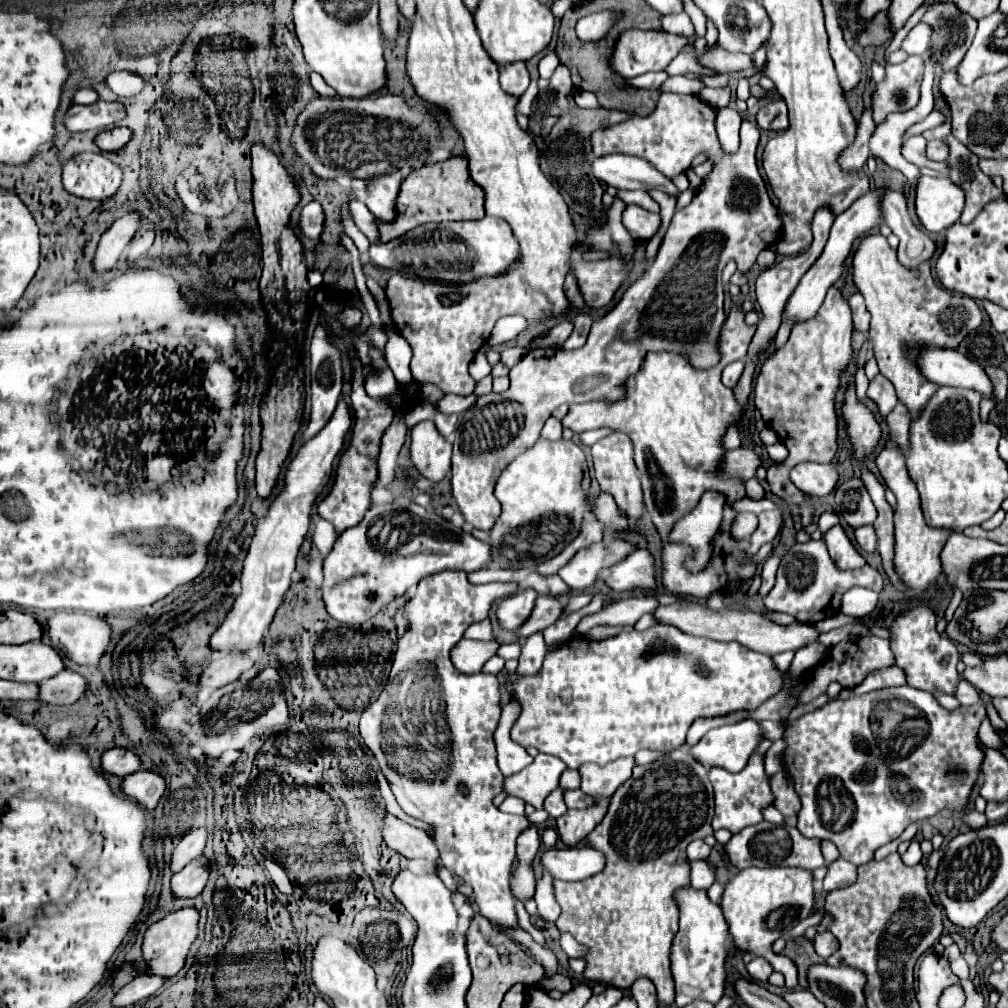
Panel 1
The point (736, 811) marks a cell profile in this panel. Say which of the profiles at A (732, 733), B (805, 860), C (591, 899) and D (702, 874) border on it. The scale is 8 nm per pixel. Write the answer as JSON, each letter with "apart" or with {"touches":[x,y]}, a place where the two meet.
{"A":{"touches":[731,771]},"B":{"touches":[747,826]},"C":{"touches":[713,799]},"D":"apart"}

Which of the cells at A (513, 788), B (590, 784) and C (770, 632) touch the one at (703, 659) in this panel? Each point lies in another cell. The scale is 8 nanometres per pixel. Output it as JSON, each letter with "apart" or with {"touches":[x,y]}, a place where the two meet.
{"A":{"touches":[556,757]},"B":{"touches":[604,764]},"C":{"touches":[713,639]}}

